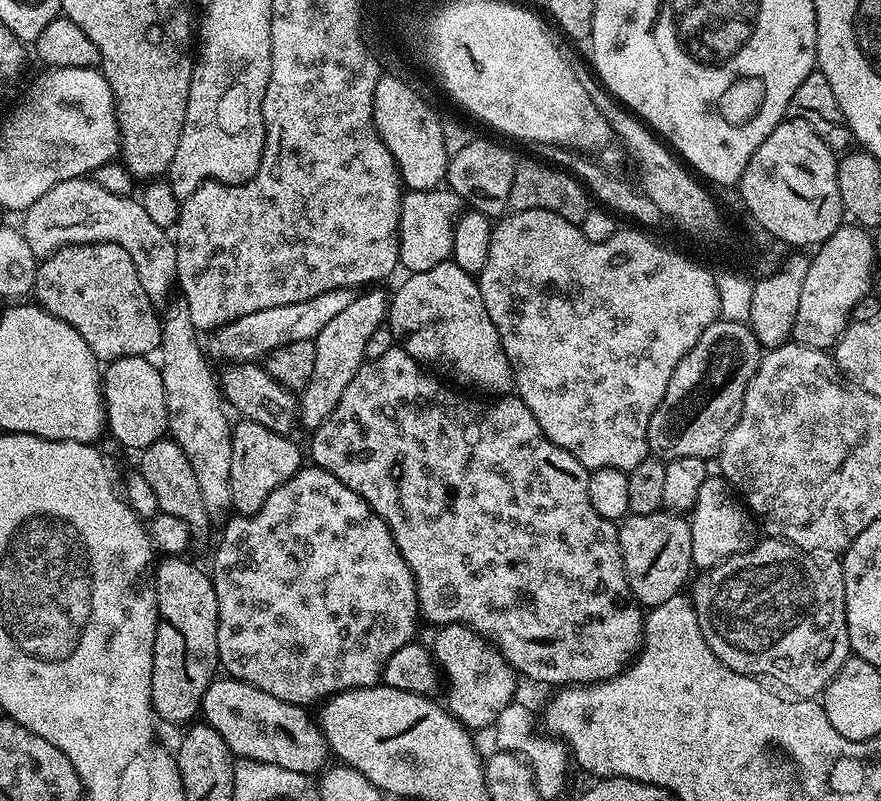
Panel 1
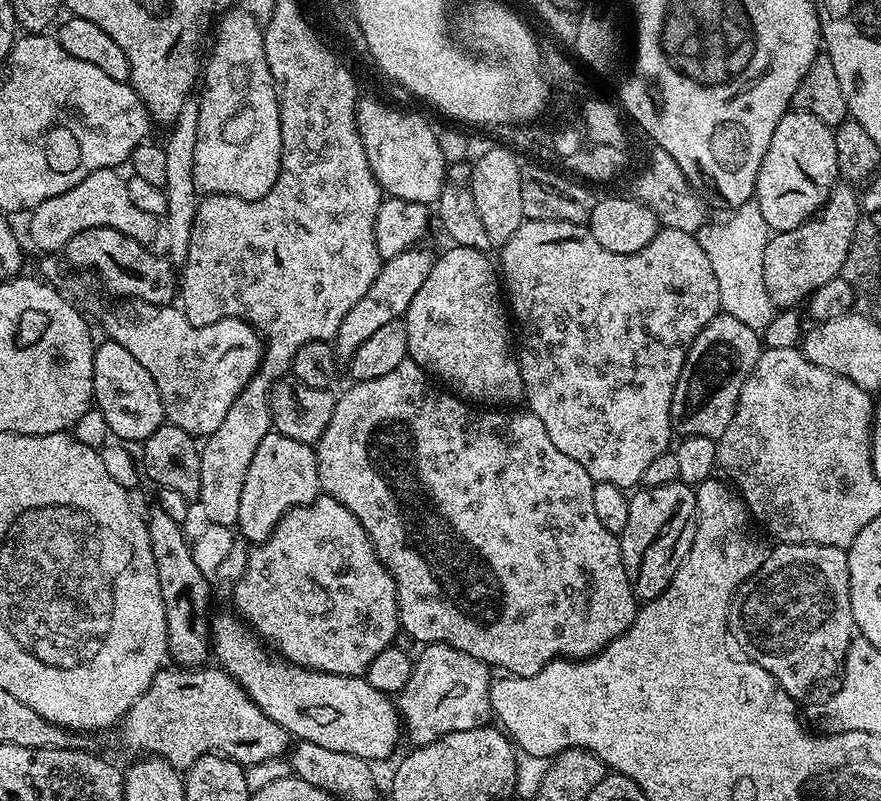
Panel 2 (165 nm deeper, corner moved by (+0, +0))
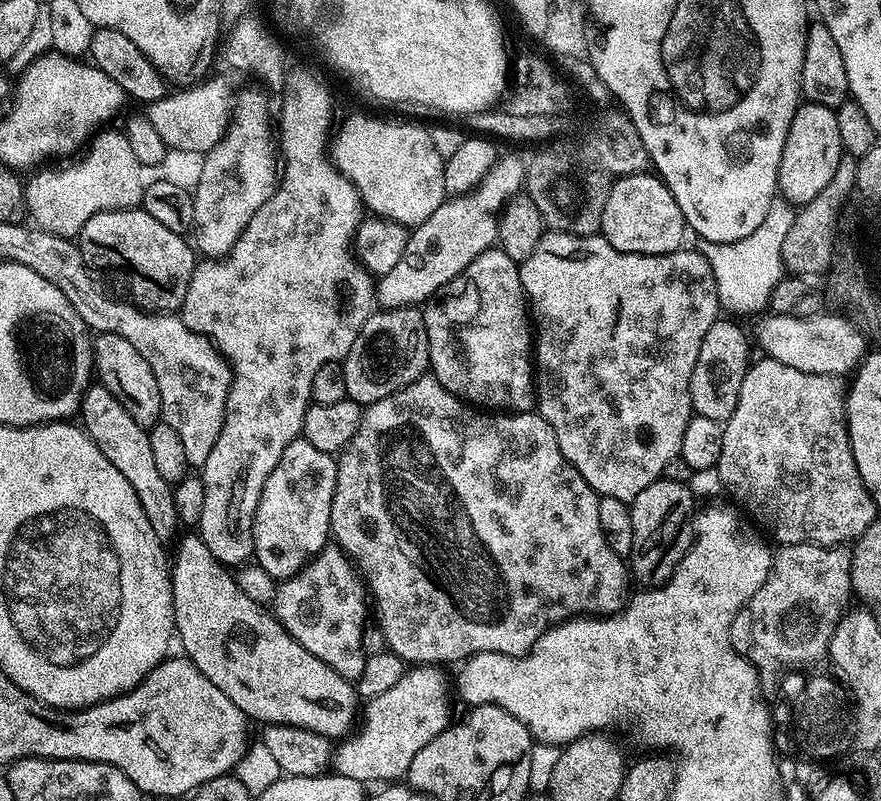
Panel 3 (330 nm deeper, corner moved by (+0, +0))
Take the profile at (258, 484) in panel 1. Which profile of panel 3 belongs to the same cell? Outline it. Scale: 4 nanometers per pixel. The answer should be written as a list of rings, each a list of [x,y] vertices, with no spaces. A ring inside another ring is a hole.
[[[298,439],[290,442],[266,480],[266,486],[262,492],[260,505],[256,511],[256,522],[252,537],[255,539],[256,550],[254,553],[255,561],[270,578],[278,582],[291,580],[292,577],[299,575],[310,564],[315,557],[319,556],[324,548],[329,547],[330,533],[330,508],[334,502],[334,492],[336,490],[336,479],[338,460],[333,453],[317,450],[315,446],[310,446],[306,439]]]

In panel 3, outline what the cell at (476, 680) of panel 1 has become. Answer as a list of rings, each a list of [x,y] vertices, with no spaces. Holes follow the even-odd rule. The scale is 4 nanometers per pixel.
[[[436,666],[409,667],[402,682],[386,690],[386,694],[378,694],[378,698],[367,701],[362,708],[360,729],[358,724],[355,731],[335,745],[331,763],[334,772],[363,782],[396,782],[407,777],[410,762],[414,762],[418,750],[422,750],[426,742],[434,742],[450,723],[444,676],[440,672],[443,671]]]

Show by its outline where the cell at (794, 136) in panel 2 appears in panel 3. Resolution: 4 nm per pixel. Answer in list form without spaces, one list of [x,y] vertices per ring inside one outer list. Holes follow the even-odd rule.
[[[801,103],[790,122],[786,146],[782,146],[778,188],[783,199],[793,206],[810,203],[819,192],[826,190],[826,182],[834,178],[834,170],[838,170],[838,162],[843,152],[836,109],[821,104]]]

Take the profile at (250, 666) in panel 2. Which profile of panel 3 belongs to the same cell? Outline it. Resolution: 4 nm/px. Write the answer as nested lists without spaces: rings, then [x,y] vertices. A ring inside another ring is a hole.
[[[199,534],[182,536],[175,541],[176,556],[174,552],[170,567],[172,622],[178,644],[184,647],[183,655],[198,666],[198,670],[202,670],[202,674],[206,674],[206,678],[210,678],[210,682],[218,686],[218,690],[222,690],[222,694],[226,694],[226,698],[230,698],[230,702],[234,702],[234,706],[238,706],[249,721],[261,720],[264,726],[294,724],[329,738],[343,737],[358,716],[355,687],[333,668],[326,666],[326,662],[314,658],[314,654],[299,644],[265,605],[250,598],[246,590],[242,590],[239,579],[233,574],[231,576],[228,573],[231,571],[218,558],[214,558],[214,554],[210,554],[210,546],[202,542]]]

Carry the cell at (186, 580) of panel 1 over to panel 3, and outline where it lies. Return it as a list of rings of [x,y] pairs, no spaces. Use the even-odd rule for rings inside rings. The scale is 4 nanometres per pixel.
[[[101,382],[89,383],[80,403],[78,420],[98,450],[102,450],[102,454],[106,454],[106,458],[110,458],[114,467],[126,477],[126,482],[134,486],[134,494],[138,494],[138,502],[142,502],[142,510],[146,510],[146,518],[154,534],[158,534],[161,542],[171,541],[177,535],[176,527],[180,528],[182,523],[175,508],[173,485],[168,484],[158,471],[148,429],[134,422],[130,410],[126,410],[126,406],[122,406],[122,402],[118,402],[118,398],[114,398],[114,394],[110,394],[108,387]]]

